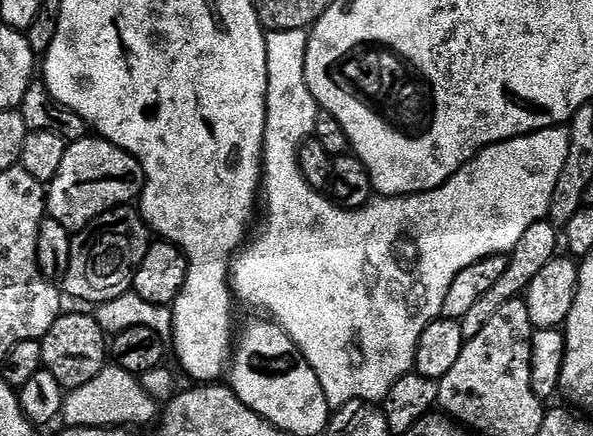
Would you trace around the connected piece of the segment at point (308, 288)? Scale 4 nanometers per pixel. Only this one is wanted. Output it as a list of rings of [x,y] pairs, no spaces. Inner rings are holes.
[[[281,29],[280,31],[268,31],[267,36],[267,68],[269,69],[269,81],[267,82],[267,100],[265,101],[265,133],[263,137],[263,177],[261,180],[261,195],[265,200],[267,199],[267,208],[262,208],[261,215],[263,219],[254,228],[253,241],[248,242],[246,246],[242,248],[241,253],[236,254],[229,272],[229,282],[231,289],[236,300],[239,299],[247,307],[260,307],[263,311],[268,311],[270,318],[274,322],[278,323],[281,329],[285,329],[285,333],[289,333],[291,340],[297,345],[299,352],[305,357],[307,364],[313,369],[313,373],[317,373],[317,381],[321,381],[321,389],[325,393],[325,397],[329,401],[329,405],[332,409],[338,409],[346,405],[349,401],[365,401],[366,403],[378,404],[389,393],[389,389],[393,389],[393,385],[401,377],[412,374],[415,365],[415,354],[417,353],[417,341],[421,341],[421,333],[425,333],[425,329],[431,324],[434,319],[440,318],[443,313],[443,306],[445,305],[445,293],[449,293],[449,285],[453,285],[453,277],[457,277],[457,273],[461,273],[461,269],[469,269],[469,265],[473,265],[477,261],[481,261],[485,257],[490,255],[507,255],[517,245],[517,241],[521,241],[521,237],[525,234],[525,229],[529,229],[529,225],[533,225],[538,219],[547,219],[551,209],[551,198],[553,193],[557,189],[557,177],[561,177],[561,169],[565,169],[565,157],[569,157],[569,137],[571,136],[570,130],[566,126],[561,127],[547,127],[543,131],[534,131],[531,135],[522,135],[516,139],[506,139],[503,143],[492,143],[490,147],[483,148],[479,154],[474,155],[472,159],[465,164],[457,173],[453,173],[453,177],[449,177],[445,182],[437,189],[432,191],[422,191],[419,195],[397,195],[394,197],[375,197],[371,202],[366,203],[364,207],[359,207],[356,211],[346,211],[344,207],[338,207],[337,204],[331,202],[327,198],[326,194],[314,191],[312,187],[305,181],[305,177],[301,173],[299,168],[299,144],[305,139],[310,139],[315,134],[315,118],[319,112],[319,102],[313,97],[313,93],[309,89],[307,84],[307,78],[305,77],[305,53],[307,52],[307,37],[308,32],[304,29]],[[259,247],[263,247],[263,252],[256,257],[255,263],[247,263],[247,259],[251,259],[258,253]]]

